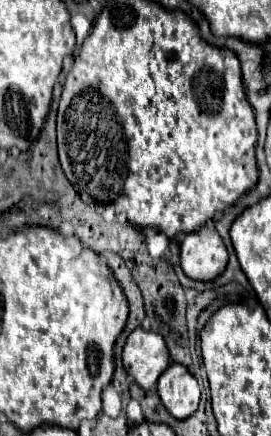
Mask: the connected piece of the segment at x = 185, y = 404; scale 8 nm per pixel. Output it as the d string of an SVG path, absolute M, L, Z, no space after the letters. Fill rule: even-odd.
M170 364L158 378L158 396L174 418L184 420L198 408L200 388L182 364Z

